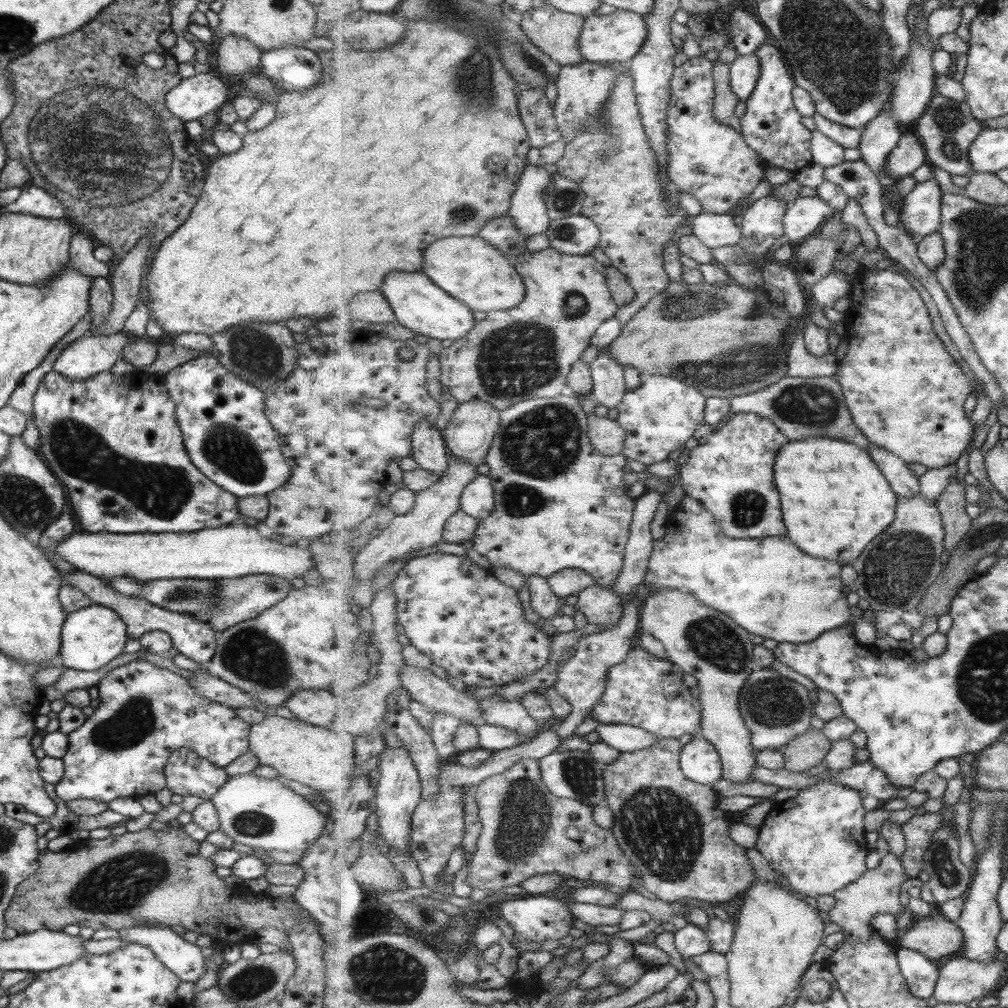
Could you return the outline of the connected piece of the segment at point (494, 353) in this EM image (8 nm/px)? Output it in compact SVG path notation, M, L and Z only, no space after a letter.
M547 247L540 251L526 251L522 256L517 257L513 261L515 268L519 271L525 287L527 288L526 297L523 302L517 307L509 310L491 311L487 316L479 321L476 321L471 332L465 337L458 338L453 341L448 347L443 347L440 355L440 363L442 366L441 382L449 388L450 394L457 402L467 402L468 400L484 400L490 402L500 411L509 408L511 405L531 400L532 398L557 398L569 392L570 384L569 376L575 362L581 360L581 354L585 352L585 348L591 345L592 338L597 332L597 329L610 318L613 318L618 313L620 306L615 302L611 290L608 287L608 272L607 267L603 266L599 260L595 260L592 255L572 255L565 254L554 248Z

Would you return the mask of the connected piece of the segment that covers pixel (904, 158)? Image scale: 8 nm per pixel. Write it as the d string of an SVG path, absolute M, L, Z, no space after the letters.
M910 127L909 131L902 134L897 148L887 159L886 172L894 178L904 179L925 163L929 163L925 147L913 127Z

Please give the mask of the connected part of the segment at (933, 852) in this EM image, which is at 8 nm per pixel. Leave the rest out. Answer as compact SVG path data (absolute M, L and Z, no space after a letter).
M957 775L948 780L948 787L944 794L946 807L939 812L944 818L944 825L936 832L934 842L923 856L923 872L931 874L929 886L932 888L932 893L935 894L939 905L955 898L964 898L968 894L975 875L974 866L967 867L959 860L959 839L955 836L955 821L953 820L955 818L955 804L959 802L963 790L965 790L965 778L963 776Z

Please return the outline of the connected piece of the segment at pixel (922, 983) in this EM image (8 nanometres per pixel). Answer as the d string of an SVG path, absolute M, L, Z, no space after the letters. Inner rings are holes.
M902 945L898 955L903 977L907 979L911 993L925 1001L934 996L940 969L928 956Z

